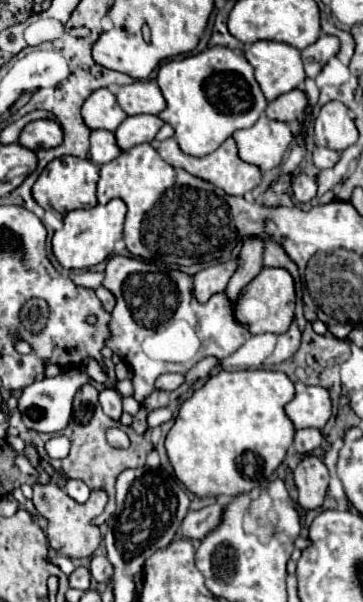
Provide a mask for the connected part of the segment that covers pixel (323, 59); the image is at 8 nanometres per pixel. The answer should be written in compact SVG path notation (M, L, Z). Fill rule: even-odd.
M322 34L318 38L318 42L304 48L302 62L304 62L306 76L316 78L318 72L326 66L326 62L338 54L338 48L340 48L340 40L336 36L328 36L328 34Z

